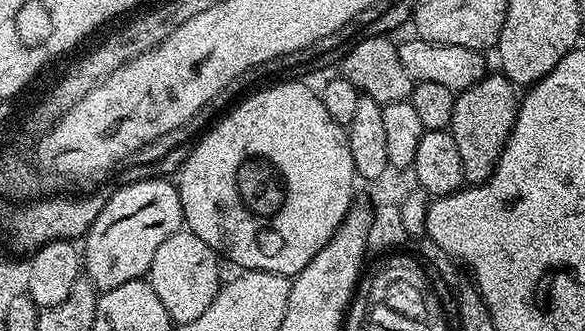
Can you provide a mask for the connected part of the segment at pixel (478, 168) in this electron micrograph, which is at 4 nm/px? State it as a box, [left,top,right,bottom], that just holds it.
[450,72,520,184]

